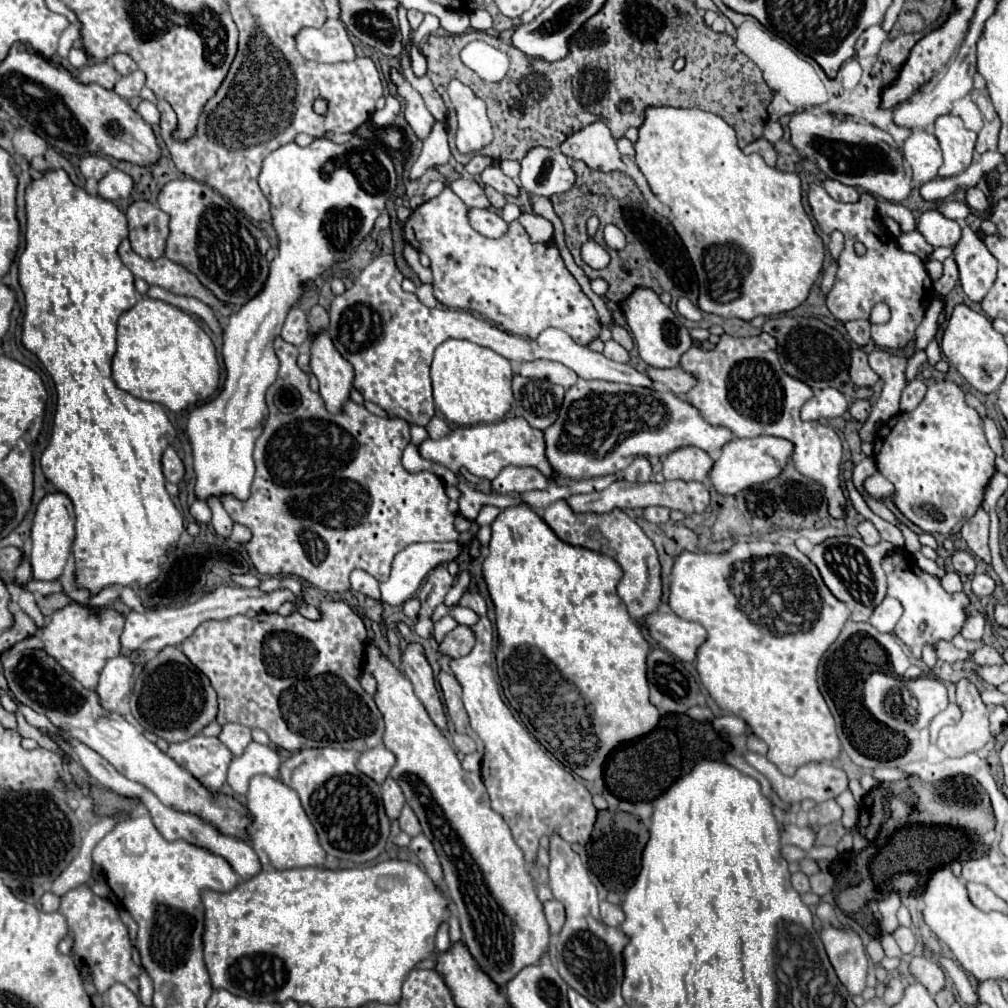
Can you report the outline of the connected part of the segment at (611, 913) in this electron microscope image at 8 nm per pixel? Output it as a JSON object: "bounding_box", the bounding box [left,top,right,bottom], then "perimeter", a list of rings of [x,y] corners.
{"bounding_box":[600,901,624,927],"perimeter":[[[602,901],[600,913],[602,913],[602,921],[610,927],[620,927],[624,923],[624,911],[620,905],[612,905],[608,901]]]}

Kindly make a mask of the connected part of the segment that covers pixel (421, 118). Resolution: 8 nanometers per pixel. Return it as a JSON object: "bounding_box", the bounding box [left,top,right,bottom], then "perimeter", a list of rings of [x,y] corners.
{"bounding_box":[390,69,434,139],"perimeter":[[[390,69],[391,80],[398,87],[398,94],[406,99],[406,121],[418,135],[418,139],[426,139],[430,135],[434,117],[428,113],[420,93],[413,89],[403,75],[396,69]]]}

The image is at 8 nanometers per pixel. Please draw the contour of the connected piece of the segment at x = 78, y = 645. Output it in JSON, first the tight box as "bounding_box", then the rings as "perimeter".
{"bounding_box":[42,603,124,689],"perimeter":[[[68,603],[66,607],[52,613],[50,623],[42,629],[44,651],[56,659],[60,667],[64,667],[74,679],[78,679],[86,689],[96,689],[98,675],[104,663],[116,655],[120,655],[120,635],[124,629],[124,615],[112,607],[94,609],[82,603]]]}

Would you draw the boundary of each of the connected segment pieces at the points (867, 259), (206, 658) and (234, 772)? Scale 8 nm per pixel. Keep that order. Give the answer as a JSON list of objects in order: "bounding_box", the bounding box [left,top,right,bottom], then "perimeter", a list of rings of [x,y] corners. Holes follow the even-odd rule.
[{"bounding_box":[808,183,934,349],"perimeter":[[[810,183],[808,189],[808,205],[812,207],[812,215],[822,233],[830,235],[832,231],[840,231],[844,235],[844,249],[838,257],[836,281],[826,297],[830,313],[838,321],[870,319],[872,307],[876,303],[886,303],[892,317],[884,325],[872,325],[872,341],[880,349],[904,349],[916,339],[914,329],[924,319],[928,305],[934,299],[934,289],[924,261],[914,253],[902,251],[896,245],[896,237],[880,223],[876,203],[876,197],[870,193],[862,193],[856,203],[840,203],[822,191],[822,185],[818,183]],[[858,241],[866,245],[864,255],[856,255],[854,251]]]},{"bounding_box":[182,601,382,753],"perimeter":[[[322,601],[318,609],[320,619],[316,621],[302,617],[298,611],[288,617],[278,613],[260,613],[256,619],[236,615],[224,621],[204,621],[196,633],[182,643],[182,653],[210,679],[218,693],[220,709],[216,721],[220,725],[234,721],[250,729],[262,729],[278,749],[286,751],[334,747],[362,753],[382,743],[382,715],[372,695],[368,695],[358,681],[368,643],[366,625],[344,601]]]},{"bounding_box":[228,741,280,795],"perimeter":[[[250,741],[250,745],[244,749],[244,753],[240,757],[234,757],[230,761],[228,767],[228,785],[244,795],[248,791],[248,781],[254,775],[266,773],[272,777],[278,777],[278,769],[280,769],[280,755],[276,749],[260,745],[256,741]]]}]

